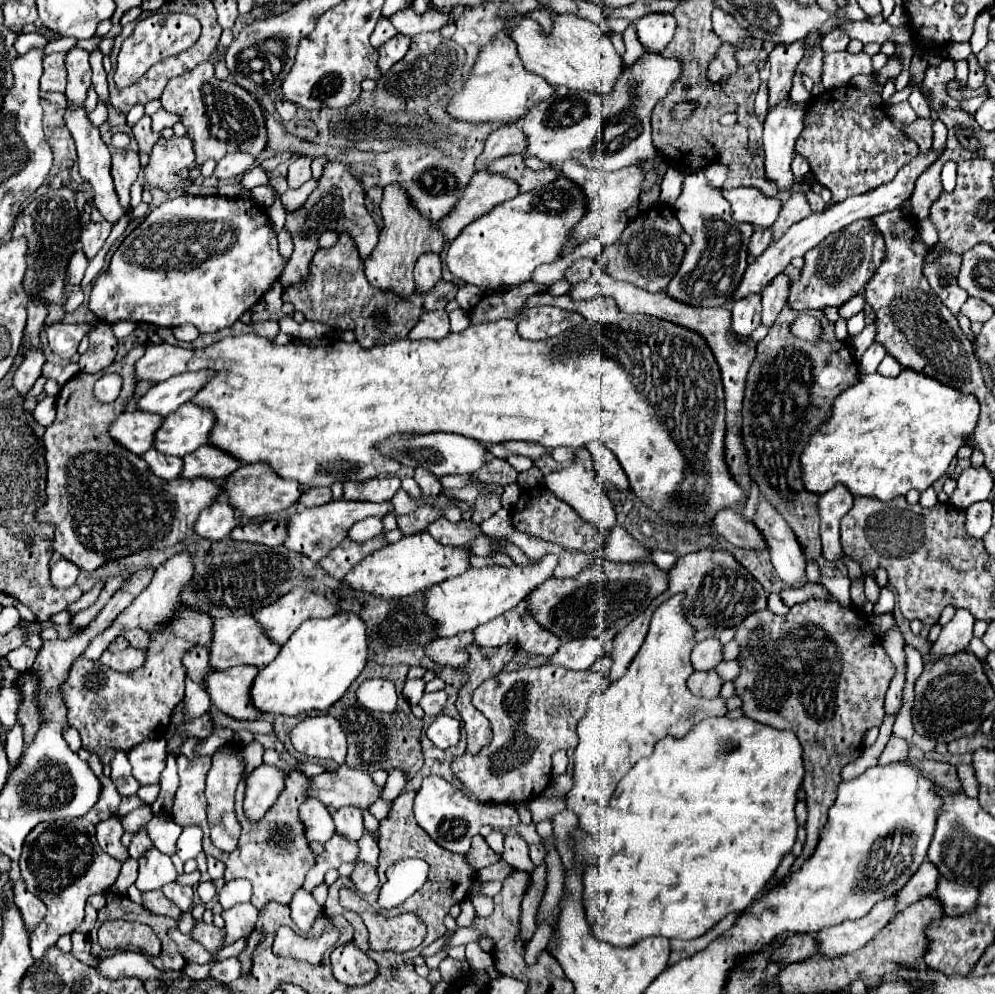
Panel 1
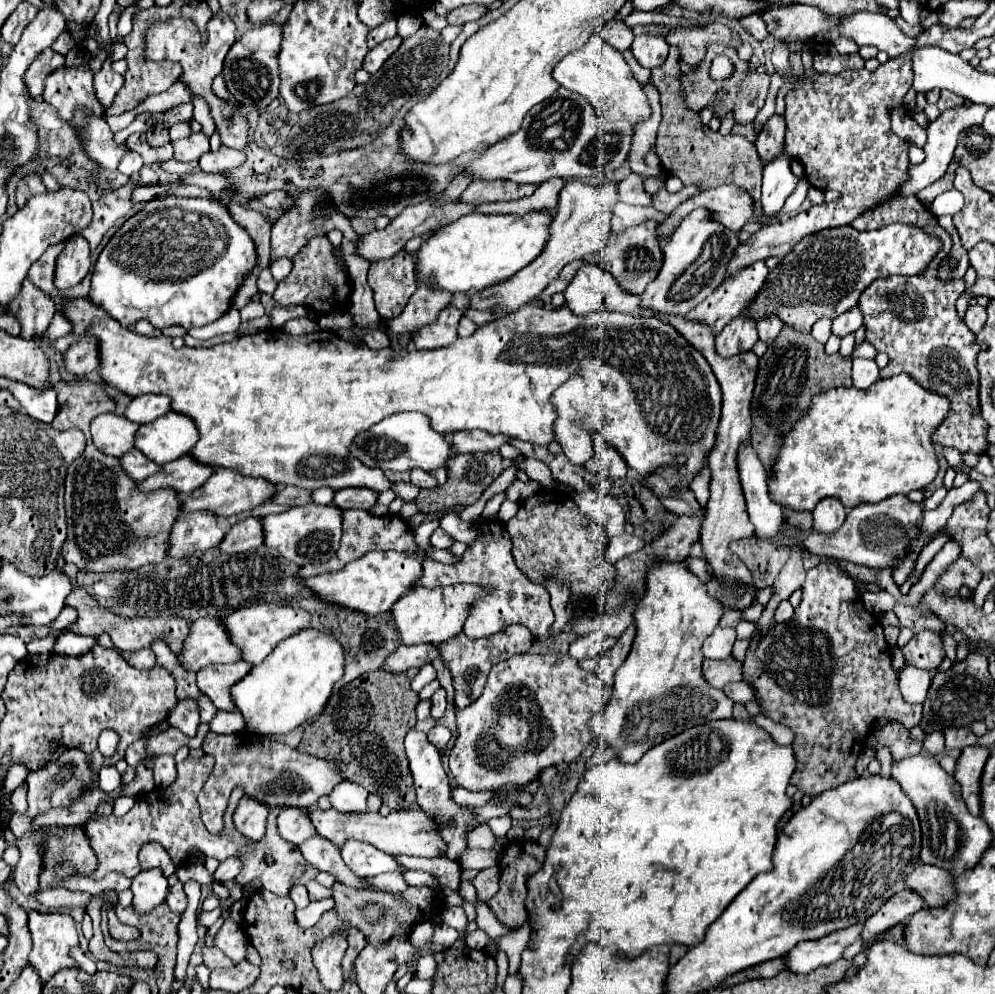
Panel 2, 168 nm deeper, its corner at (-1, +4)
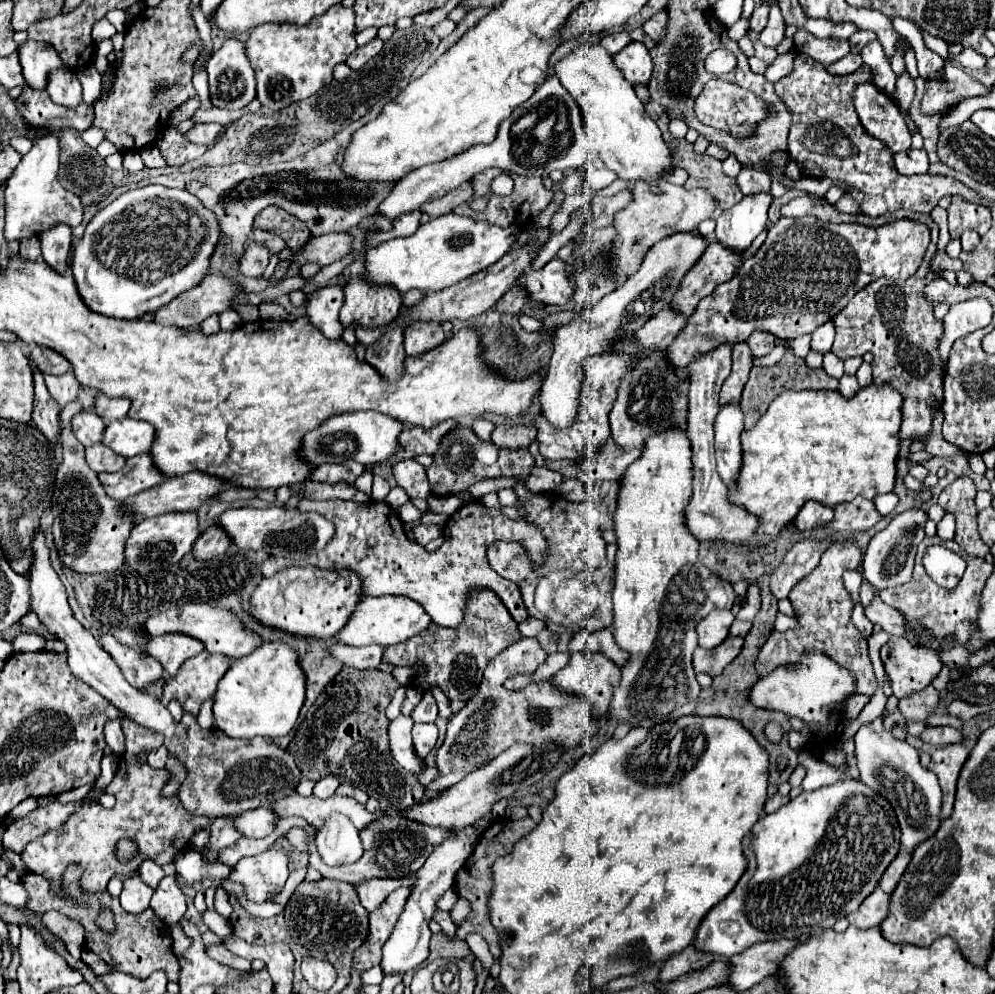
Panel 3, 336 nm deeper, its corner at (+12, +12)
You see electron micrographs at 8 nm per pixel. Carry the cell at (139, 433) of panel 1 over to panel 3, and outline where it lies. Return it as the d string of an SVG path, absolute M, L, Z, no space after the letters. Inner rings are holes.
M80 412L72 418L72 428L74 428L74 434L80 440L80 444L92 446L96 442L102 442L102 434L104 434L106 424L94 412Z

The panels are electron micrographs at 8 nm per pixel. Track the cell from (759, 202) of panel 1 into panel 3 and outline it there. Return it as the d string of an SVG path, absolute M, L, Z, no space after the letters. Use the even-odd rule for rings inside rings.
M636 180L632 192L634 192L634 202L620 210L614 218L614 226L618 230L618 238L614 238L610 250L612 250L612 268L618 278L628 278L638 270L646 250L662 240L668 234L674 232L690 232L696 230L698 224L706 218L712 218L712 212L716 208L716 200L708 190L686 190L684 186L670 184L666 180L656 182L660 186L660 192L654 194L650 190L650 184L646 180Z

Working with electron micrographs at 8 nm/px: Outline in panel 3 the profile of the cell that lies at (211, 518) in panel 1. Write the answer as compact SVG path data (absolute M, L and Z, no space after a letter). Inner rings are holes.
M168 512L154 518L146 518L136 524L126 542L126 564L140 574L170 568L192 550L194 542L198 540L198 534L202 534L202 530L196 512Z

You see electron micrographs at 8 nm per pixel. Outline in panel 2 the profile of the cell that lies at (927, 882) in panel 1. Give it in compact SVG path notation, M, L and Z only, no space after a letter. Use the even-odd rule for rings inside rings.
M903 890L899 894L895 894L895 898L889 898L889 902L885 902L881 906L881 910L877 914L873 914L863 928L863 940L873 940L881 934L885 934L887 930L891 930L897 924L903 924L909 916L913 916L915 912L919 912L923 908L923 900L911 892L911 890Z

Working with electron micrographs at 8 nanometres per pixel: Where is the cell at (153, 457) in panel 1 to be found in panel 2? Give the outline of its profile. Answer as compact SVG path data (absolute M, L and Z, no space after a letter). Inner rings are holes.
M135 448L129 450L127 454L123 454L123 456L119 458L119 462L121 462L123 470L127 470L129 478L133 478L133 480L147 478L147 476L159 472L159 468L161 468L161 466L157 466L155 462L151 462L149 458L145 458L145 456L143 456L139 450L135 450Z

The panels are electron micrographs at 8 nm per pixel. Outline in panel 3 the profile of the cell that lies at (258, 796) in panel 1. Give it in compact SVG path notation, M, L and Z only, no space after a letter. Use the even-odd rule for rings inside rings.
M222 816L222 818L214 818L212 826L210 826L210 842L208 842L208 852L204 852L204 856L208 860L216 860L218 852L226 846L236 844L240 838L244 838L244 834L234 826L236 816Z

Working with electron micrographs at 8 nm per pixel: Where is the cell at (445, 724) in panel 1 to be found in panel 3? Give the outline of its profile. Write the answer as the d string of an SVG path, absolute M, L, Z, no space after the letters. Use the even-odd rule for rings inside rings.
M414 724L412 736L414 736L414 750L416 750L416 754L420 758L424 758L436 746L438 728L436 728L436 724Z

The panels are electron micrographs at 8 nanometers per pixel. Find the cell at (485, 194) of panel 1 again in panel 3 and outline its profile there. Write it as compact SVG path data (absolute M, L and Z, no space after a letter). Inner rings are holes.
M332 232L332 234L312 238L298 254L292 254L288 248L284 248L277 255L280 260L294 260L294 262L300 262L300 264L316 262L320 266L328 266L328 264L344 258L346 254L350 254L352 244L354 244L352 234Z

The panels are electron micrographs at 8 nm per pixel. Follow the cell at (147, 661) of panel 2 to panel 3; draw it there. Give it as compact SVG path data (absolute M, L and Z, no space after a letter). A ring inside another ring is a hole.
M102 632L98 638L100 646L114 658L114 662L118 664L118 668L122 670L124 678L128 684L132 684L134 688L144 688L146 684L162 678L162 666L158 664L158 660L154 660L148 654L136 652L120 642L116 642L110 634Z

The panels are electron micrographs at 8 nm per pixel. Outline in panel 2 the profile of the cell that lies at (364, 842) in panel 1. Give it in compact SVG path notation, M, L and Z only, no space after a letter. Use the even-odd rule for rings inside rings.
M347 840L341 846L341 856L345 866L359 878L371 878L383 872L397 870L397 860L389 854L383 854L371 844L359 840Z

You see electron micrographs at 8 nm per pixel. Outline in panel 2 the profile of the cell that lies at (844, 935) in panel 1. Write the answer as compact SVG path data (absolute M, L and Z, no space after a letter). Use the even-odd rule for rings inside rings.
M855 924L849 926L847 930L827 934L819 940L799 942L799 946L795 946L785 954L785 970L793 974L807 974L817 966L833 964L835 960L841 958L843 950L851 942L861 938L861 928L863 928L861 924Z

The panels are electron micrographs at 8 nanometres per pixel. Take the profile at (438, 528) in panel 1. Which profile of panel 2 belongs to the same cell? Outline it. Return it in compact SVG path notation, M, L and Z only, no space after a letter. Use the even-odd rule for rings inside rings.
M437 528L431 534L431 546L435 546L435 548L449 548L451 544L453 544L453 538L447 532L443 532L441 528Z

